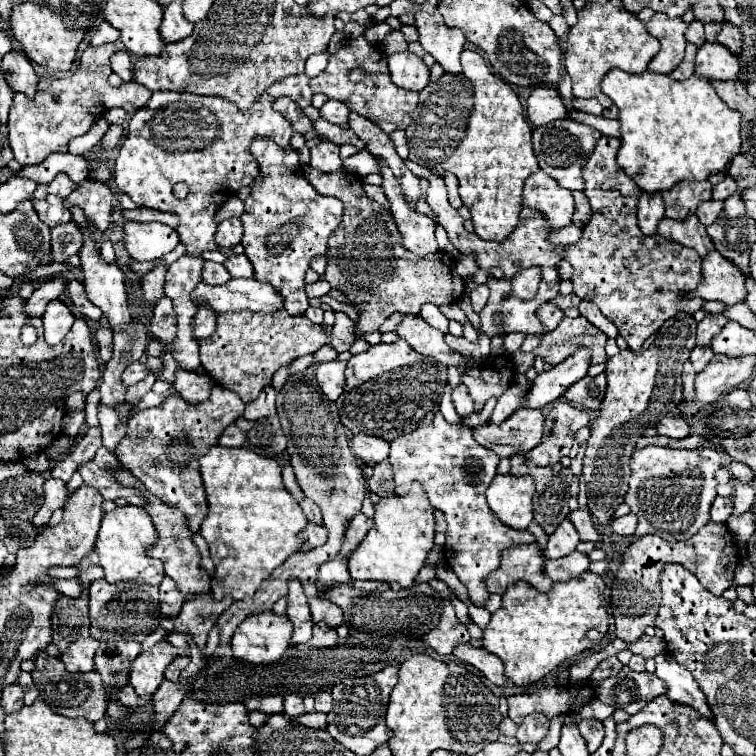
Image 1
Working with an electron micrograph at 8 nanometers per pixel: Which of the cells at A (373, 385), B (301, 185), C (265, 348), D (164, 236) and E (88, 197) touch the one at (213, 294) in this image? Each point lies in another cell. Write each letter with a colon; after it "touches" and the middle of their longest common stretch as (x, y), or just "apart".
A: apart
B: touches (273, 289)
C: touches (251, 311)
D: apart
E: apart

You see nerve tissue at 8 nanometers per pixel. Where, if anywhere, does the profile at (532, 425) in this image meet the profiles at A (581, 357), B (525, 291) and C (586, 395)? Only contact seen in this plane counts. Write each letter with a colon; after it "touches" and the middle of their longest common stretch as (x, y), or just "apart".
A: touches (533, 408)
B: apart
C: apart

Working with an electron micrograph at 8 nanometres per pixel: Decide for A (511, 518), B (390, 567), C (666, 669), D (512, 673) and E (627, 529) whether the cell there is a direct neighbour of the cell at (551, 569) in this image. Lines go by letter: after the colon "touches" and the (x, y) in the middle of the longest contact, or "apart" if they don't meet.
A: apart
B: apart
C: apart
D: touches (570, 579)
E: apart

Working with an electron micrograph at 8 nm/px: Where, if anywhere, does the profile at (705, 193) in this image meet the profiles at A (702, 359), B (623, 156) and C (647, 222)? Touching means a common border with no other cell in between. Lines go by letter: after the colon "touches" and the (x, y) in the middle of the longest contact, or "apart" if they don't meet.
A: apart
B: touches (671, 187)
C: touches (663, 204)

